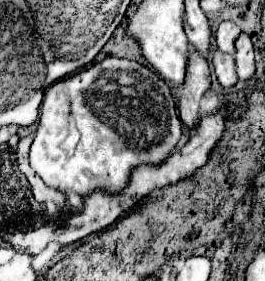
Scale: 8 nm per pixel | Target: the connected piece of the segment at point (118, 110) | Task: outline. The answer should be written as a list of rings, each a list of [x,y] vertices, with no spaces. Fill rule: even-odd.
[[[106,57],[100,63],[94,63],[88,69],[48,87],[40,105],[36,137],[30,147],[30,165],[46,185],[62,193],[88,197],[92,191],[106,191],[110,195],[118,195],[128,187],[130,175],[138,165],[164,163],[176,149],[180,135],[182,121],[178,117],[176,99],[166,81],[138,61]],[[68,89],[82,89],[82,107],[74,107]]]

